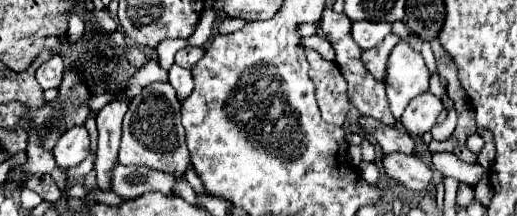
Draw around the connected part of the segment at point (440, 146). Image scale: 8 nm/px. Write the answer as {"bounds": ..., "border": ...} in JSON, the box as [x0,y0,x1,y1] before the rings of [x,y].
{"bounds":[428,136,462,153],"border":[[[452,136],[448,140],[445,141],[437,141],[437,140],[432,140],[430,144],[428,144],[428,150],[431,153],[436,153],[436,152],[453,152],[453,149],[457,147],[457,145],[462,145],[461,141],[459,141],[457,138]]]}

